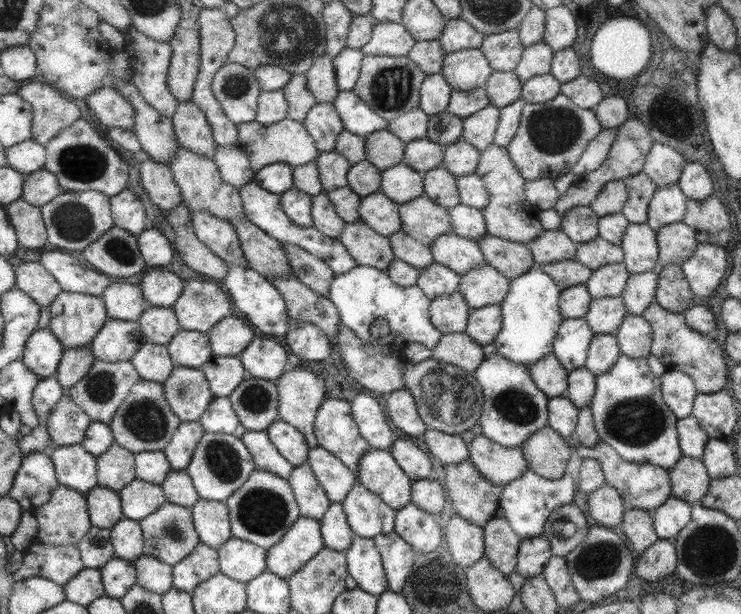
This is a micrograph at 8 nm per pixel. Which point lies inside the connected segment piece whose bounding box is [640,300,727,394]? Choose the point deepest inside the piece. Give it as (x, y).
(678, 348)

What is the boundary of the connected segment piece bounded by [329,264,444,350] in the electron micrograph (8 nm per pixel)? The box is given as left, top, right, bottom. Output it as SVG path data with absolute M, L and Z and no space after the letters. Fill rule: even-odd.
M358 264L354 270L347 272L347 274L336 275L331 285L329 297L339 309L341 324L351 328L351 331L354 331L357 337L365 343L388 344L389 346L393 343L402 345L419 343L427 349L433 350L444 336L431 323L432 298L428 297L427 293L423 292L423 289L417 285L402 287L395 284L387 271ZM379 318L387 320L391 328L391 334L381 341L375 340L371 336L372 325Z

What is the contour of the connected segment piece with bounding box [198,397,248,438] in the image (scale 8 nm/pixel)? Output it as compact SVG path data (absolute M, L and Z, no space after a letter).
M217 397L207 412L198 420L206 432L227 433L242 438L248 428L239 420L229 397Z

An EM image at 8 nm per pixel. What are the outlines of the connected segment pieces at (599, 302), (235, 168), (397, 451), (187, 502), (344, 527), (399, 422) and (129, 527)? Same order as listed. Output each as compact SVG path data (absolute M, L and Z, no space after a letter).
M620 297L593 298L583 320L594 334L614 334L626 315Z
M219 144L214 159L219 165L223 180L235 188L243 188L256 176L249 153L240 145L221 146Z
M400 438L391 446L390 452L407 476L414 481L433 478L433 464L427 452L423 452L417 444L409 442L409 439Z
M172 470L162 487L166 499L173 504L192 508L202 498L195 488L194 480L186 470Z
M333 502L321 520L325 545L337 552L346 553L354 543L354 532L348 523L342 503Z
M402 389L386 396L386 406L391 420L404 435L422 437L428 426L419 414L415 398L408 389Z
M123 517L112 528L112 543L116 556L136 561L144 555L145 540L142 524L138 520Z

